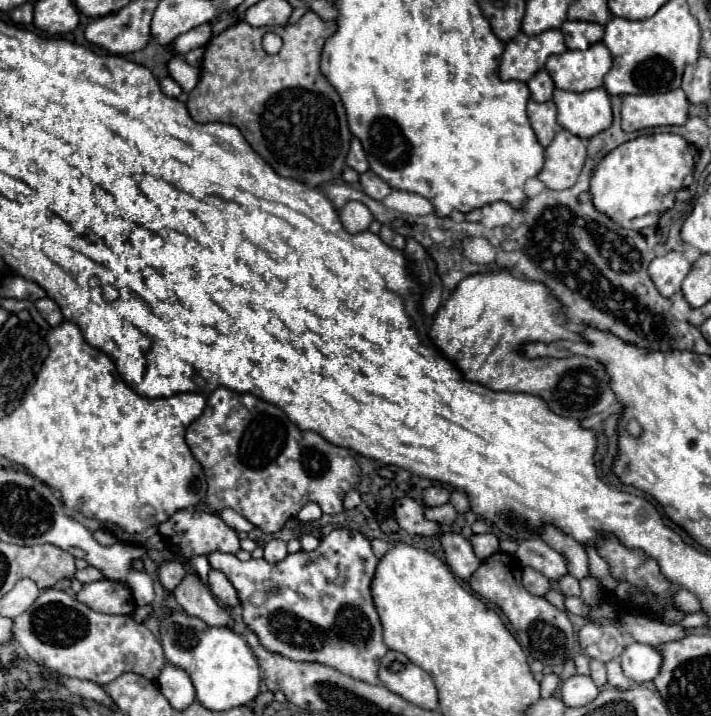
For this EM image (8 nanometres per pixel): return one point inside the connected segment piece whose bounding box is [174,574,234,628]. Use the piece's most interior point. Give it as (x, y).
(193, 596)

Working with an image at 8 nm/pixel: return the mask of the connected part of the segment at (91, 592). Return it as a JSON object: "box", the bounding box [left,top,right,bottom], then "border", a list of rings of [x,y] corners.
{"box":[76,580,136,614],"border":[[[96,580],[82,586],[76,596],[82,604],[96,612],[106,614],[132,614],[136,610],[136,602],[132,598],[132,590],[116,580]]]}

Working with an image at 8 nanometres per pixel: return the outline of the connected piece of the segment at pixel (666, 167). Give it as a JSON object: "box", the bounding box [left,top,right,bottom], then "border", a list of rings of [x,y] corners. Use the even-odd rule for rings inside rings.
{"box":[590,134,694,230],"border":[[[648,134],[620,144],[596,166],[590,182],[592,202],[598,212],[622,228],[642,230],[654,226],[674,206],[674,196],[693,180],[694,156],[678,134]]]}

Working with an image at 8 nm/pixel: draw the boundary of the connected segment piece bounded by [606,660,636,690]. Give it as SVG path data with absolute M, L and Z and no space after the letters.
M610 660L608 664L606 664L606 670L608 670L608 684L610 686L616 686L616 688L634 688L636 684L630 680L630 678L626 678L624 676L624 672L622 672L622 666L620 666L620 662L618 660Z

